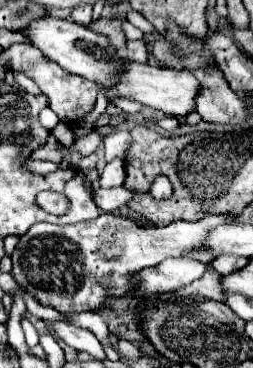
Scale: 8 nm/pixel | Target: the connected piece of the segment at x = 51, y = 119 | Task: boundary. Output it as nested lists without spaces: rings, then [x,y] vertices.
[[[44,108],[42,112],[40,112],[40,124],[44,126],[44,128],[48,128],[48,130],[52,130],[56,124],[60,122],[60,118],[50,110],[50,108]]]

